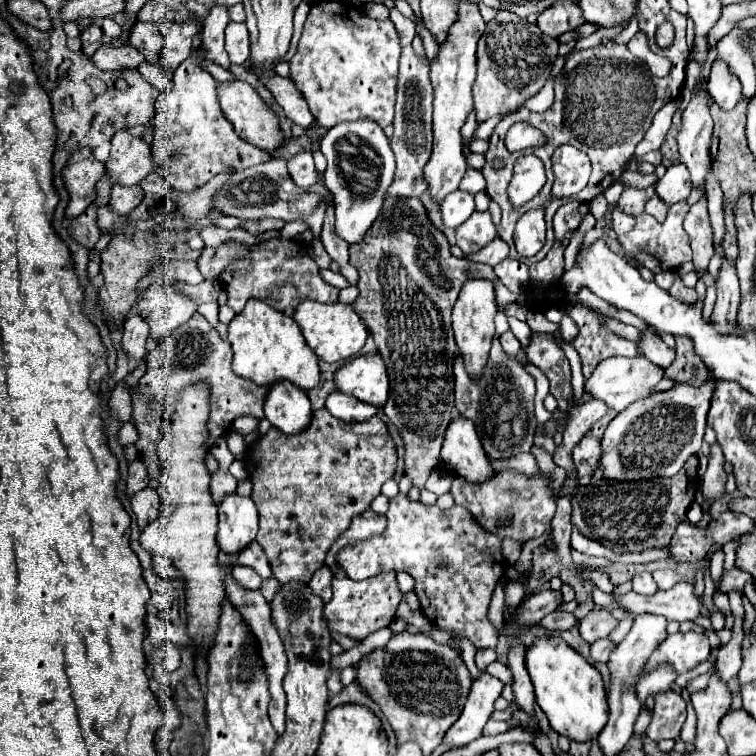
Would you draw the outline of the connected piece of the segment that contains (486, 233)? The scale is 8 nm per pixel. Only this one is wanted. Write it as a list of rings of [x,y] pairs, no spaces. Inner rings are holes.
[[[473,212],[469,220],[465,220],[457,228],[457,246],[463,254],[471,254],[487,246],[497,236],[495,224],[491,222],[489,212]]]

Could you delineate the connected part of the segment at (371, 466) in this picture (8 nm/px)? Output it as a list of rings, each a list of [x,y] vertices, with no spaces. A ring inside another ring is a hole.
[[[321,408],[313,412],[309,428],[301,434],[287,436],[271,426],[265,436],[247,446],[243,462],[253,484],[251,500],[259,510],[259,532],[255,540],[265,550],[273,576],[281,584],[287,584],[293,580],[309,582],[313,572],[323,566],[327,548],[347,530],[353,516],[369,508],[371,500],[379,494],[381,484],[393,478],[397,454],[387,426],[377,416],[361,424],[343,424],[343,420],[335,420],[325,408]]]

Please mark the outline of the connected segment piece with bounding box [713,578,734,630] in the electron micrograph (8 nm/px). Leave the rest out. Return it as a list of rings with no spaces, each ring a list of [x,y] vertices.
[[[721,578],[718,582],[718,587],[715,589],[713,595],[714,605],[721,609],[725,616],[725,628],[731,630],[734,624],[734,619],[729,605],[728,595],[720,591]]]

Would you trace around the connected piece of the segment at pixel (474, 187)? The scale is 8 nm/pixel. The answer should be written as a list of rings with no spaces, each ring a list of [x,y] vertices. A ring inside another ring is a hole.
[[[467,166],[467,172],[465,172],[465,176],[463,176],[463,180],[461,180],[461,186],[459,186],[459,188],[461,188],[463,192],[477,194],[477,192],[485,190],[485,178],[483,178],[483,174],[481,174],[479,170],[475,170],[475,168]]]

